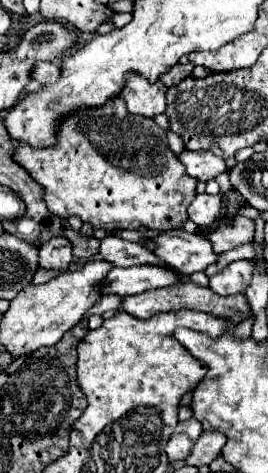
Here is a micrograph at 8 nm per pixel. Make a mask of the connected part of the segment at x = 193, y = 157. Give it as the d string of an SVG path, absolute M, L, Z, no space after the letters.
M184 150L180 160L186 166L186 174L200 180L200 182L214 180L218 174L228 170L224 160L214 156L212 152L188 152L188 150Z

